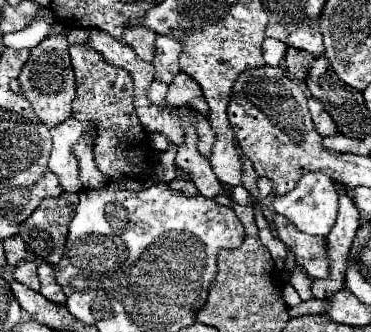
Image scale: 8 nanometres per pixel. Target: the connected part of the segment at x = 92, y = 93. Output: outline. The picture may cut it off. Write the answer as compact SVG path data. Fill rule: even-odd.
M75 44L69 48L71 64L75 72L75 102L71 104L75 120L87 120L97 124L95 140L95 164L103 176L109 180L119 180L123 176L135 180L147 180L153 170L153 144L147 138L145 128L135 116L133 108L133 84L123 68L111 68L93 48L87 44Z

